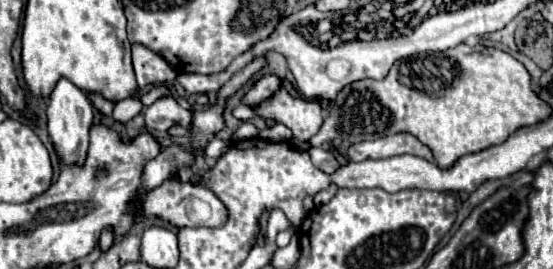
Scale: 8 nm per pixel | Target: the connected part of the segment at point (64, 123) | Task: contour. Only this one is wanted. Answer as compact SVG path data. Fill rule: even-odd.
M60 78L58 84L54 86L52 94L48 96L48 108L46 108L46 124L48 124L48 134L50 140L54 144L56 154L62 158L64 164L82 164L86 160L86 152L88 152L88 130L92 124L92 114L94 108L88 100L88 96L74 86L72 82L68 82L68 78Z

